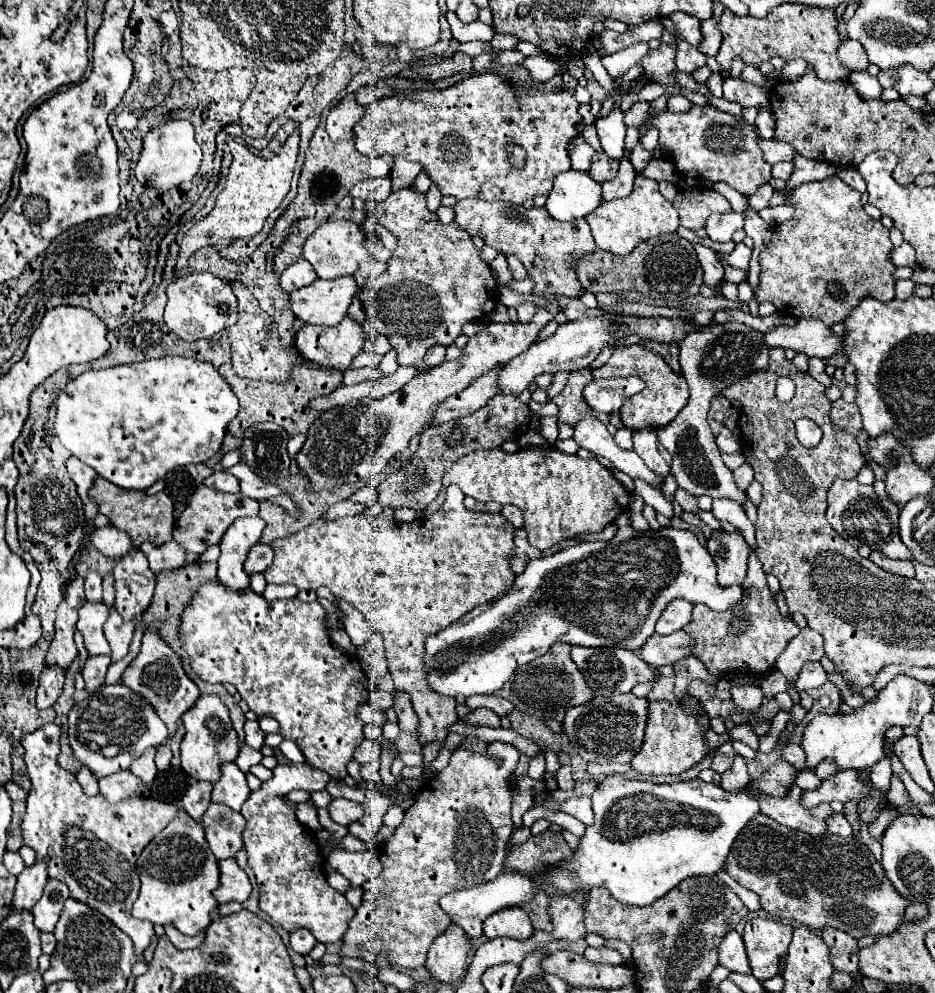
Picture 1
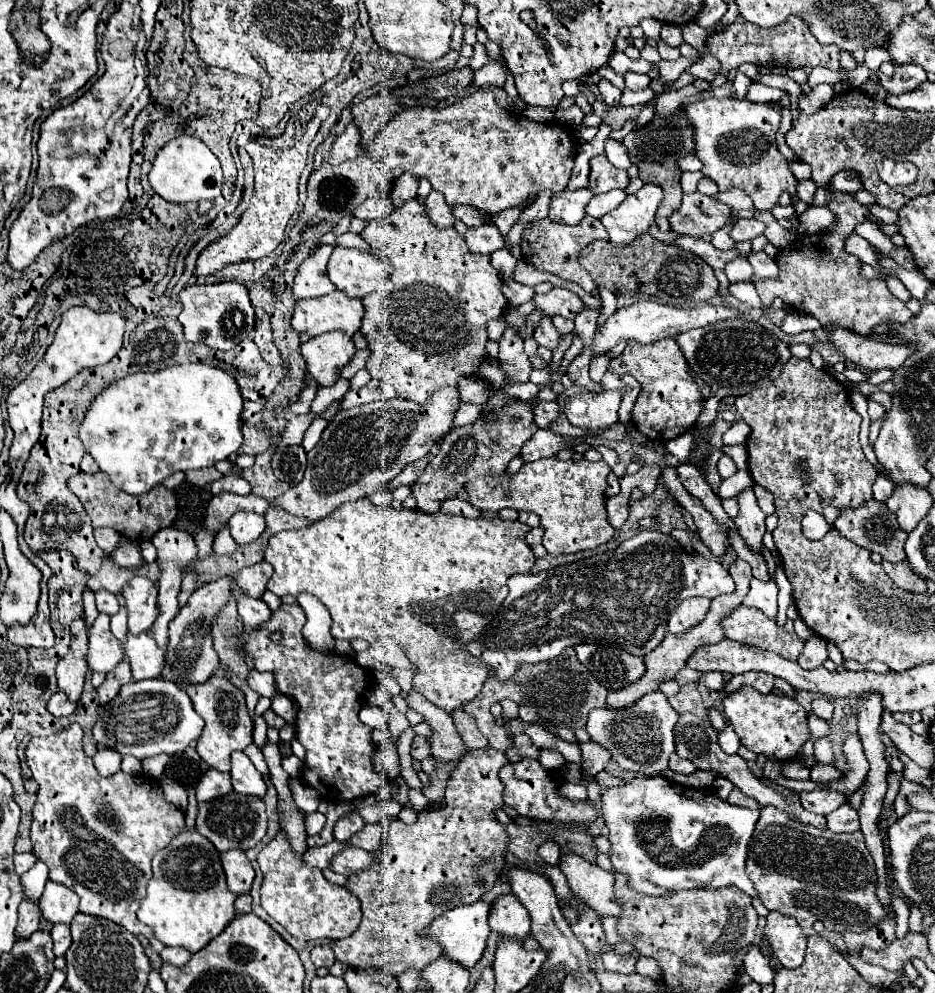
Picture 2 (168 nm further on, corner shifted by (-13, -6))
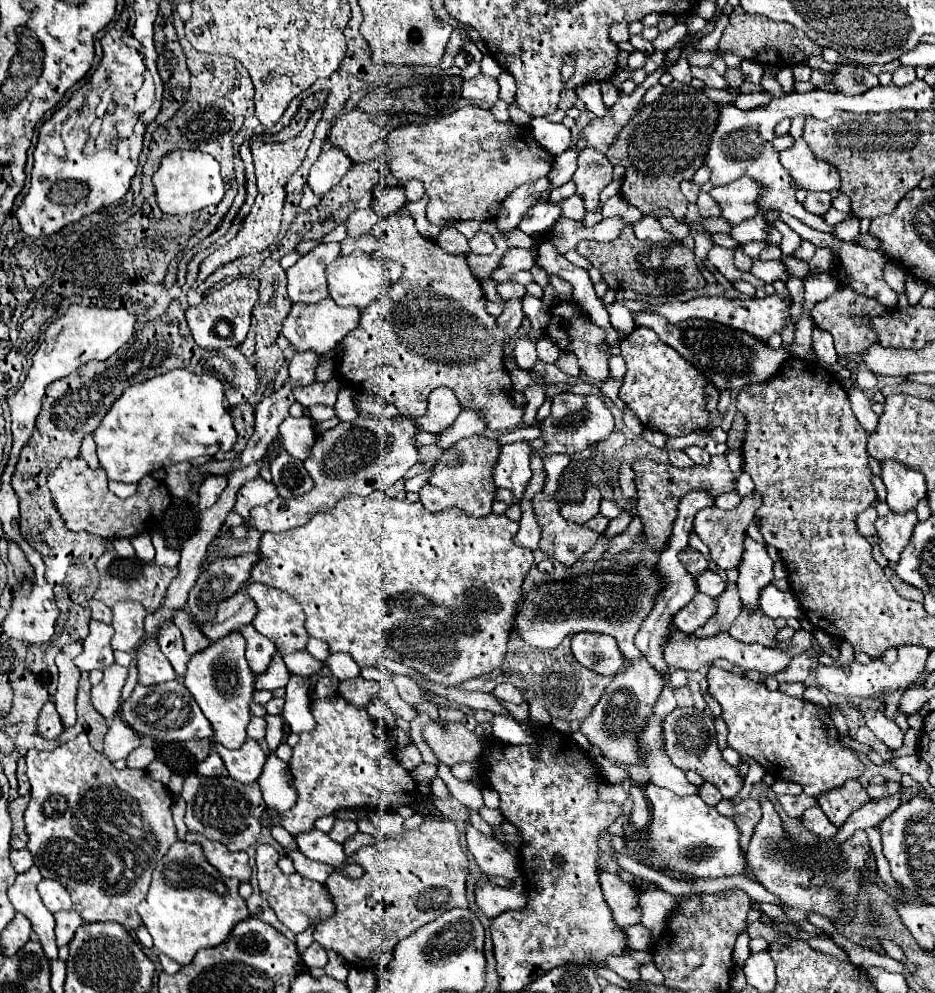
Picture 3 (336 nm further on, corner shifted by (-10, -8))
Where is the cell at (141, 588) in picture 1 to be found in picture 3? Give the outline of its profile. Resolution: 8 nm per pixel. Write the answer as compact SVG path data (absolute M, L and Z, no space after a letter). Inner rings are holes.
M125 599L113 605L113 629L115 635L111 639L111 647L119 651L131 651L139 639L143 639L143 627L145 627L147 609L133 601Z

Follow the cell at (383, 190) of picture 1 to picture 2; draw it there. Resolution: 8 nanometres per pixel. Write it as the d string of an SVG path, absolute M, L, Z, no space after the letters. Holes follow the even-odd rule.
M370 197L358 209L354 209L352 215L358 219L364 219L364 221L374 221L374 219L388 215L392 209L394 207L392 207L392 201L388 197Z

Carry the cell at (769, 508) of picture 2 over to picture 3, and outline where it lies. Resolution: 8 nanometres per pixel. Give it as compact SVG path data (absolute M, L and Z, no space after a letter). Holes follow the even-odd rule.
M747 495L741 499L741 503L731 509L731 511L723 511L719 507L707 507L707 509L701 509L697 515L695 515L695 521L693 521L693 529L695 533L699 535L699 539L709 547L711 551L711 559L719 565L719 569L727 571L727 569L733 569L739 565L739 559L741 559L741 553L743 553L743 539L745 539L745 531L747 531L747 525L751 523L751 519L755 517L755 511L763 505L763 499L761 495Z

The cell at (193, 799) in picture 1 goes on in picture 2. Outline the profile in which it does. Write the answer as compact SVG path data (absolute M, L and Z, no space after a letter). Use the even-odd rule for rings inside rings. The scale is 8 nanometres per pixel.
M208 769L196 785L196 799L198 801L212 801L232 791L230 773L218 773L216 769Z

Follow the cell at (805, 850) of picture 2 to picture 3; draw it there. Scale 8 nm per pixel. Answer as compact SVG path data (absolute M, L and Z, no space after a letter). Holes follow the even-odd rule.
M767 793L759 797L763 817L755 827L747 849L747 861L755 873L755 881L759 881L769 893L781 899L781 909L789 917L789 925L799 929L801 921L807 921L811 913L819 913L831 923L847 925L857 915L857 893L861 889L861 871L865 867L865 857L869 847L869 839L865 831L855 831L841 845L831 839L819 839L815 847L797 845L783 829L783 821L769 801Z

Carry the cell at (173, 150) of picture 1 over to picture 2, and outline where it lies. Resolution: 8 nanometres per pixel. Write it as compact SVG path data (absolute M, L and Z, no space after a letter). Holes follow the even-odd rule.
M180 135L166 143L150 169L152 189L170 203L190 203L202 199L216 199L222 191L222 169L218 157L198 139L190 135Z

